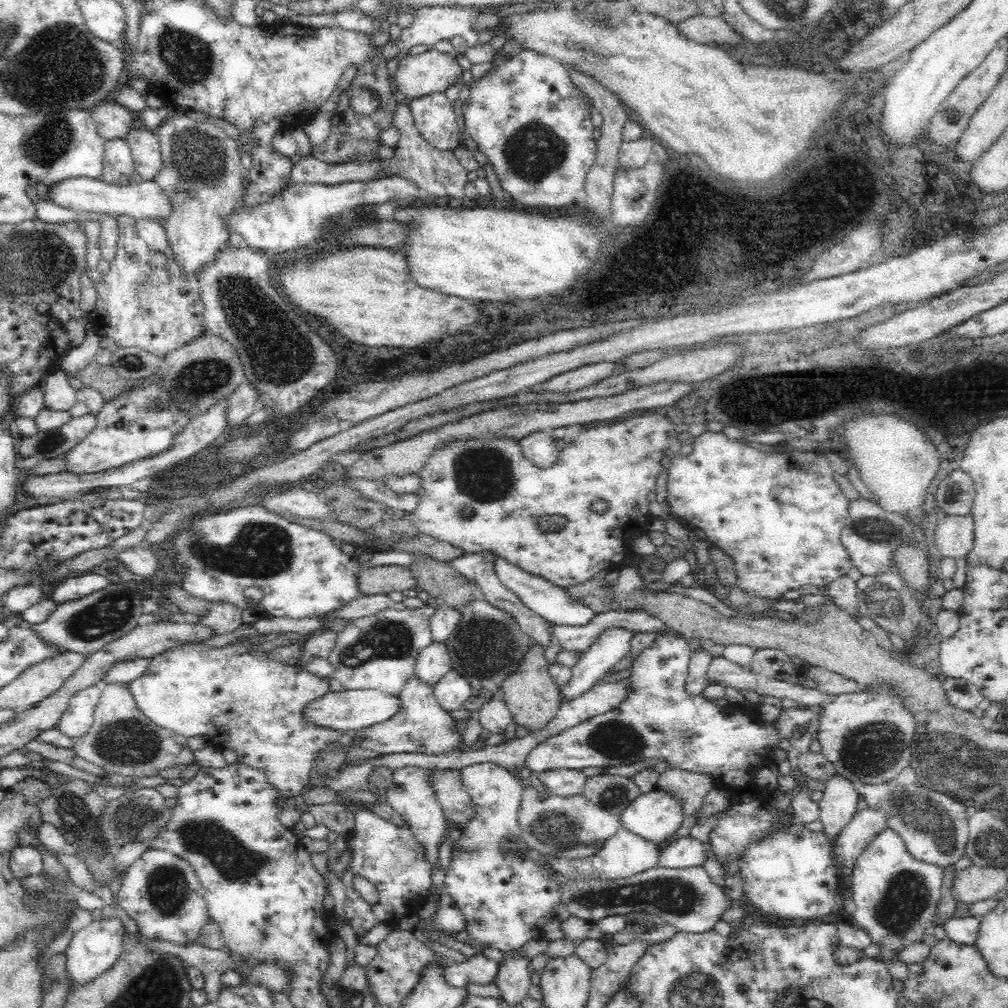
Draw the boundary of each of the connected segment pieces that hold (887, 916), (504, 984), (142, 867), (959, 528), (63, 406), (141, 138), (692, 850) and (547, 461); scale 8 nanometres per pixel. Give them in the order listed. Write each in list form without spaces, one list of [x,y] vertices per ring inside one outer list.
[[[887,827],[860,852],[851,868],[851,890],[856,905],[856,910],[851,914],[853,924],[868,932],[871,942],[878,945],[881,954],[899,956],[907,946],[923,942],[927,932],[937,926],[938,905],[942,900],[943,874],[943,866],[912,857],[900,834],[894,828]]]
[[[520,949],[510,951],[498,965],[493,983],[500,991],[500,997],[511,1007],[528,996],[532,986],[531,958],[522,955]]]
[[[149,848],[127,868],[117,902],[118,907],[134,920],[142,940],[188,945],[193,943],[209,917],[203,890],[187,860],[166,850]]]
[[[946,515],[934,529],[934,544],[943,557],[964,558],[973,547],[973,516]]]
[[[61,368],[44,378],[42,386],[44,391],[45,408],[58,411],[69,411],[77,403],[76,388],[70,385],[70,374]]]
[[[145,128],[134,129],[125,138],[130,145],[138,176],[147,181],[154,180],[163,164],[161,148],[155,134]]]
[[[680,837],[660,851],[657,866],[664,868],[684,868],[703,865],[703,856],[711,852],[709,842],[702,844],[699,840]]]
[[[537,431],[519,441],[523,455],[540,467],[549,467],[556,462],[560,450],[556,447],[555,439],[546,431]]]

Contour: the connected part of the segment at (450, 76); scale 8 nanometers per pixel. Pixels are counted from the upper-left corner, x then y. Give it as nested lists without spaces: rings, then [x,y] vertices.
[[[434,46],[421,54],[402,56],[394,76],[396,90],[408,99],[442,92],[462,78],[463,69],[456,57],[439,52]]]

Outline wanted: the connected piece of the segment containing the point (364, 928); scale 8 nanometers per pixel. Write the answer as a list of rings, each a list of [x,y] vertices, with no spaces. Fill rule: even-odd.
[[[367,809],[356,810],[354,819],[354,830],[345,835],[351,857],[340,879],[346,887],[346,920],[359,938],[372,930],[376,924],[385,922],[393,927],[400,918],[416,914],[431,890],[432,868],[425,863],[421,846],[414,841],[412,832],[404,825],[398,826],[394,822],[388,822]],[[353,874],[364,876],[378,889],[380,898],[374,904],[365,902],[354,890]]]

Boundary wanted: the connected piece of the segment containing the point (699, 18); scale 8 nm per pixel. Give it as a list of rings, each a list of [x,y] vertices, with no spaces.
[[[698,13],[696,16],[681,20],[674,25],[684,38],[700,44],[728,47],[738,44],[740,38],[744,39],[743,36],[734,35],[732,27],[722,16],[711,17]]]

